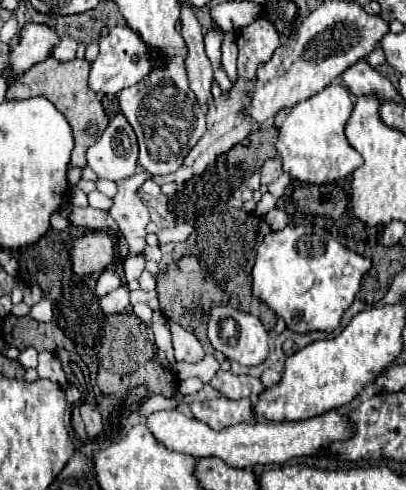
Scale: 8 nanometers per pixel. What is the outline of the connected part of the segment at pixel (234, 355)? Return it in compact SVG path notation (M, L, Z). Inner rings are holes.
M211 306L209 310L209 342L215 350L223 352L229 360L243 366L257 366L267 358L267 330L261 320L253 314L241 312L231 306ZM225 318L235 320L237 334L233 338L221 336L221 326Z

